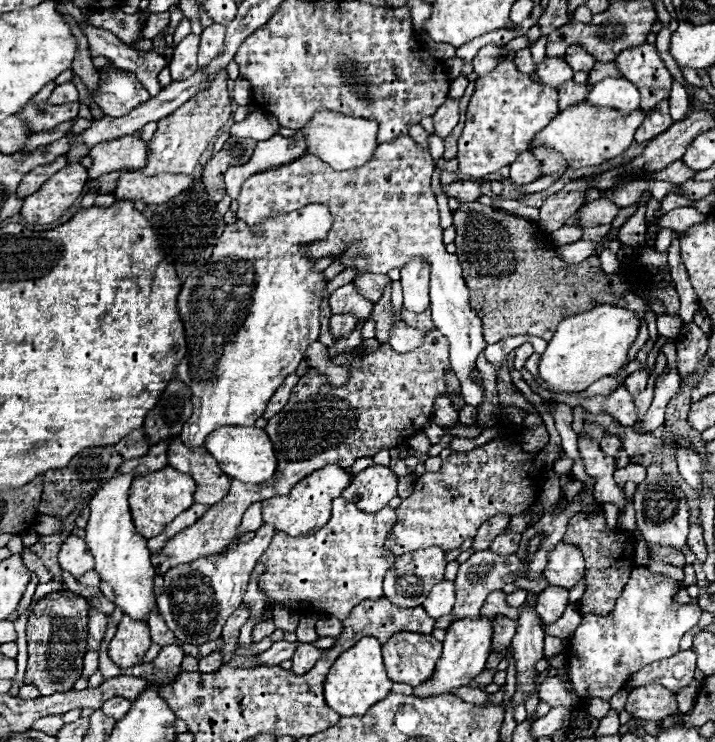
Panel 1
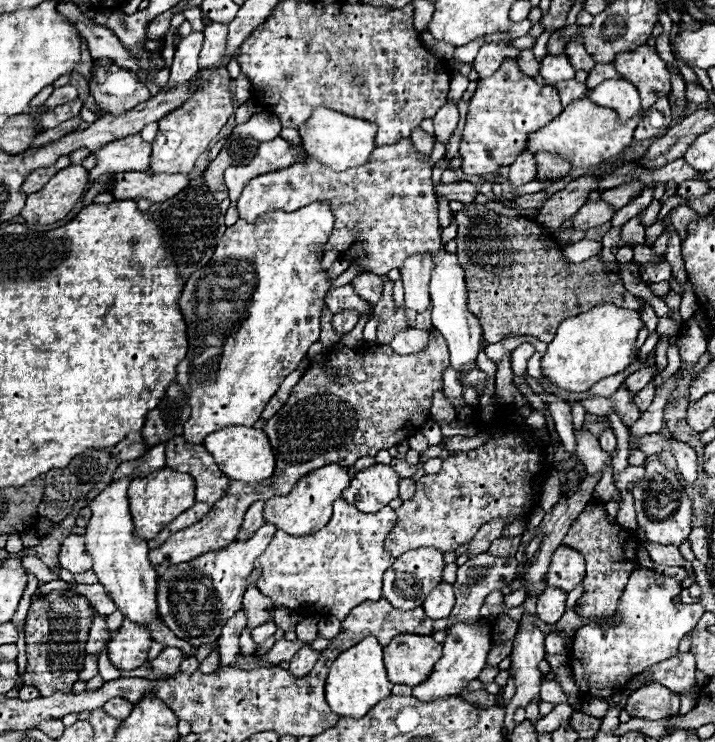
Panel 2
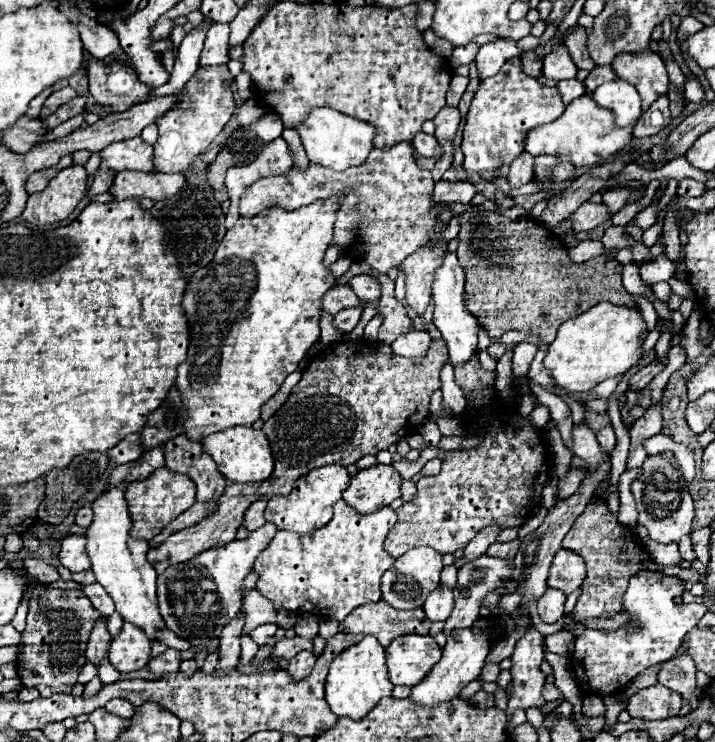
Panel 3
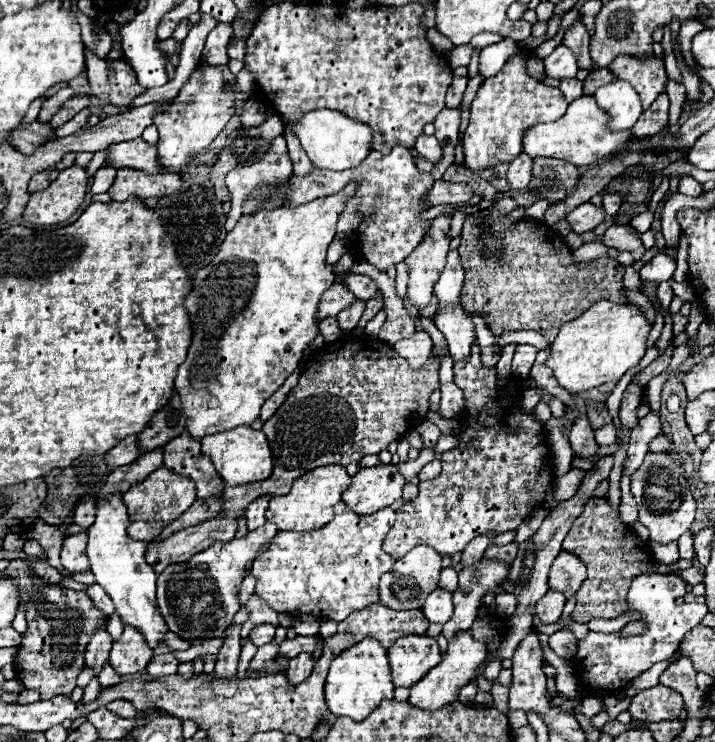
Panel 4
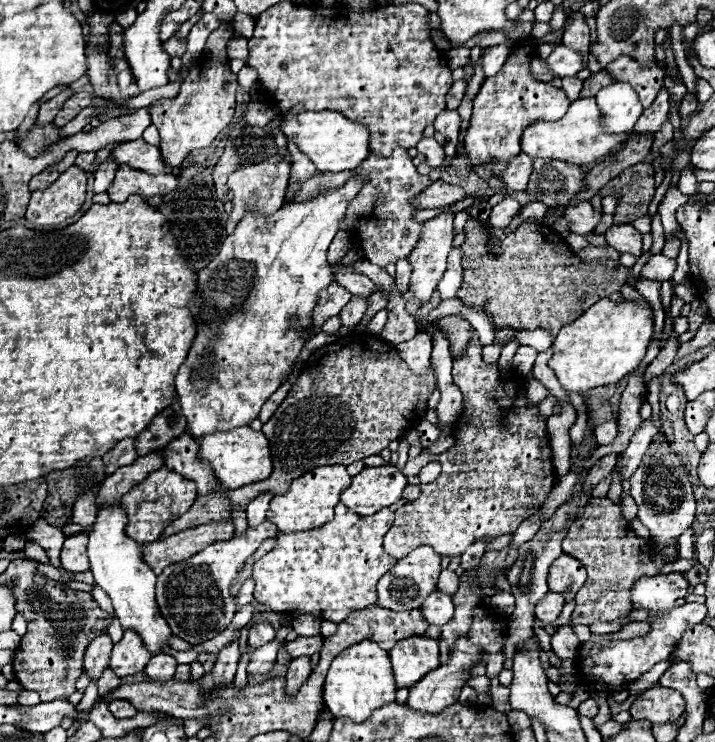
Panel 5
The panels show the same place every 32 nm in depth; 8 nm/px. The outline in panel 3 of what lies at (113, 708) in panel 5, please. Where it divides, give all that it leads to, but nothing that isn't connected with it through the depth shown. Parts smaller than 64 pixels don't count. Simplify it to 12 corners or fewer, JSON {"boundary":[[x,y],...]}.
{"boundary":[[122,698],[110,700],[104,708],[120,718],[134,716],[136,710]]}

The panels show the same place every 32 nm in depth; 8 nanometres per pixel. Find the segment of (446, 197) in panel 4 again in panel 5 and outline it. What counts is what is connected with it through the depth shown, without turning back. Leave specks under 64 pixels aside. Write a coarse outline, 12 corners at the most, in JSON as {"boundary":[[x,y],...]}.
{"boundary":[[436,180],[410,204],[440,208],[460,202],[468,194],[462,186]]}

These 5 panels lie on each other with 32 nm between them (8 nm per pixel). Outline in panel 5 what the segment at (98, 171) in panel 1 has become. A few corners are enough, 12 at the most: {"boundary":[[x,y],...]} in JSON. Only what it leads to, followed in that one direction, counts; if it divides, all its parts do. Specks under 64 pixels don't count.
{"boundary":[[142,138],[118,144],[118,164],[148,174],[180,176],[178,166],[162,160],[160,148]]}

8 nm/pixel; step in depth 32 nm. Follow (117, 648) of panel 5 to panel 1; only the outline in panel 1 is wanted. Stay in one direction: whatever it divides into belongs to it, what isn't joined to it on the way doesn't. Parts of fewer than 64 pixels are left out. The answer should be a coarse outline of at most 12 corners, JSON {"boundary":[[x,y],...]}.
{"boundary":[[122,616],[108,656],[138,666],[150,648],[146,622]]}

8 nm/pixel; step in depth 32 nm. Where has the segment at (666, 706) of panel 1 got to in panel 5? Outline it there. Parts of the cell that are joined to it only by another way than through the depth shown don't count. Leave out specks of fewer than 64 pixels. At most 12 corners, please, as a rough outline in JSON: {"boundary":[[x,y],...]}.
{"boundary":[[652,688],[630,708],[632,718],[676,722],[686,700],[672,688]]}

